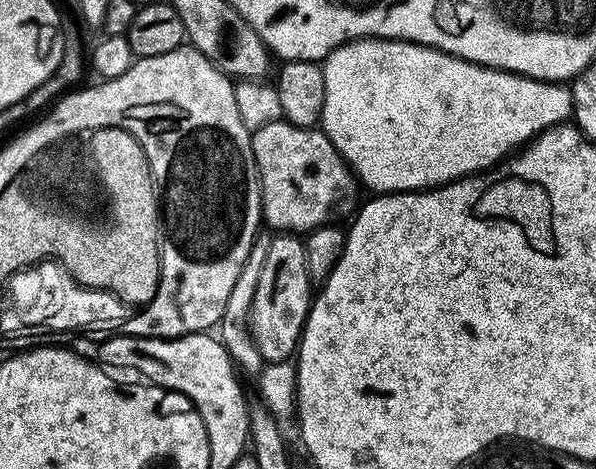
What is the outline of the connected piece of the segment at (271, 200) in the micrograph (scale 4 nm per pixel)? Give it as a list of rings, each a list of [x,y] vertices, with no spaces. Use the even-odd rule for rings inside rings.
[[[279,119],[251,132],[253,158],[259,171],[259,185],[263,191],[263,220],[279,234],[308,234],[320,225],[326,225],[330,212],[338,210],[355,196],[357,177],[341,154],[333,146],[333,142],[321,130],[315,128],[299,128]]]

